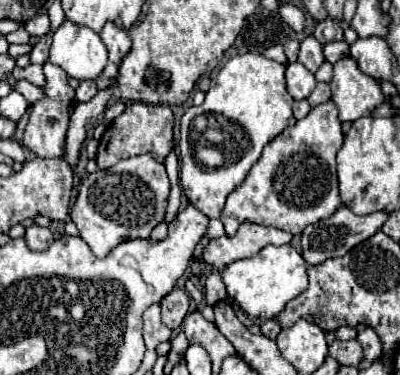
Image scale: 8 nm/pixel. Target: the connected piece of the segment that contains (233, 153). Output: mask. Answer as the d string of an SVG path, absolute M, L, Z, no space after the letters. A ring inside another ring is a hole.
M245 53L229 59L223 69L211 79L211 87L205 93L205 101L199 107L189 107L181 117L181 133L179 133L179 159L181 171L179 181L183 193L191 201L193 207L203 211L207 217L219 217L227 195L247 177L251 167L261 157L263 147L283 133L287 127L295 125L293 117L293 97L285 87L285 65L265 59L259 53ZM213 151L219 151L223 159L213 159Z

